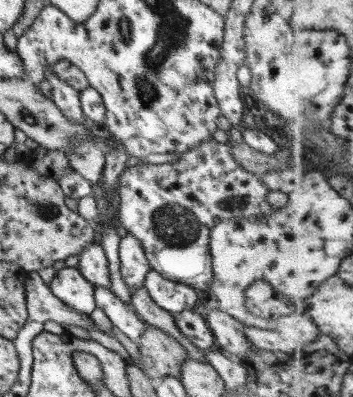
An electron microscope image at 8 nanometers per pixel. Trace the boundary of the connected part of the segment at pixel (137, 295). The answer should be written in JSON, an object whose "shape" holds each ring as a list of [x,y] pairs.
{"shape":[[[137,287],[130,292],[130,303],[141,320],[173,337],[186,350],[189,358],[193,358],[202,363],[207,362],[203,359],[201,351],[199,351],[201,348],[197,348],[194,344],[191,344],[178,331],[174,319],[169,315],[169,312],[159,308],[152,301],[144,287]]]}

